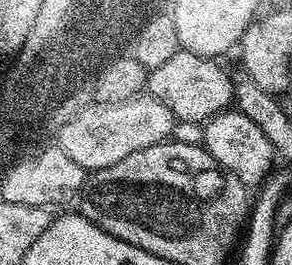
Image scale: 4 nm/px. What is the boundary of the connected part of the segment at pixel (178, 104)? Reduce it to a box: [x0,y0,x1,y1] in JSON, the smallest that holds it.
[146,49,233,123]

